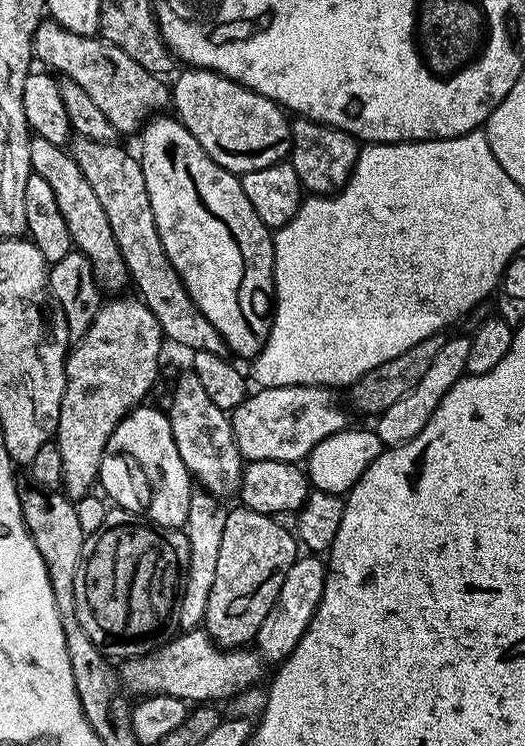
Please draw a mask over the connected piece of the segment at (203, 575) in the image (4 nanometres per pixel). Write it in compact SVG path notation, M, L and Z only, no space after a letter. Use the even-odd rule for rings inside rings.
M203 490L193 491L189 502L188 520L182 530L188 535L190 546L190 566L184 587L184 597L180 603L179 627L184 630L199 628L204 623L206 602L210 598L210 586L214 586L214 569L218 567L218 549L222 546L222 530L226 526L229 509L223 508L217 497Z

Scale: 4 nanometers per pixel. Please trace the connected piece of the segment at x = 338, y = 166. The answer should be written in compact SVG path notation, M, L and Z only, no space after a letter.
M296 118L291 121L291 126L290 162L294 166L294 174L298 174L301 188L305 193L317 196L332 196L339 192L348 184L348 177L352 175L352 167L356 165L361 150L356 137L316 120Z

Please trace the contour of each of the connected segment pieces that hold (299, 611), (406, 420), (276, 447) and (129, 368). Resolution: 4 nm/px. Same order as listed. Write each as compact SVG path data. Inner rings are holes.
M297 555L294 566L290 566L290 574L286 574L286 582L282 582L282 590L278 594L270 614L266 614L262 626L258 626L254 648L261 660L272 666L279 665L294 650L294 646L298 646L302 634L306 634L306 630L318 610L318 602L322 598L326 586L327 573L325 561L319 555Z
M453 335L446 342L446 346L442 346L442 351L434 357L434 363L431 364L430 371L422 377L422 382L418 382L418 386L414 386L414 390L410 390L410 394L406 394L406 398L398 398L398 402L394 402L394 406L390 406L375 417L374 431L376 437L383 442L385 449L402 446L406 442L410 442L410 438L422 434L422 426L426 426L426 422L430 422L434 410L438 410L438 402L442 402L442 398L446 398L450 386L458 383L461 376L468 372L466 358L470 358L469 337Z
M299 384L277 388L257 387L230 413L232 433L241 457L245 461L261 460L262 462L290 462L291 464L307 461L308 455L312 453L314 446L318 446L318 442L322 442L322 438L330 438L349 427L349 413L342 400L342 405L340 405L339 398L332 392L335 391L331 387L319 384Z
M121 295L109 302L101 303L94 322L90 322L90 330L75 341L76 344L67 353L64 362L66 374L66 390L62 394L62 406L58 414L58 426L54 442L58 450L62 450L62 491L69 500L80 502L80 499L100 479L100 463L106 450L106 442L110 442L110 434L122 422L124 415L133 408L145 403L144 395L155 389L156 375L160 372L160 340L162 333L158 326L158 318L150 314L144 301L135 295Z

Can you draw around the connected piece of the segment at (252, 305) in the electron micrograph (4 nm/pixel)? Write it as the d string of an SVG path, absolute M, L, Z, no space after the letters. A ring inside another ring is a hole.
M160 114L149 119L143 125L138 136L140 139L138 159L142 166L142 178L146 178L146 194L150 194L150 210L154 210L154 226L158 226L158 238L162 238L162 250L166 250L166 258L170 258L174 270L182 278L194 306L198 306L198 310L202 310L202 314L206 314L206 318L210 318L210 326L214 326L214 330L218 330L218 334L222 334L222 338L228 343L228 352L232 354L237 352L240 356L254 358L266 346L266 338L270 338L270 330L272 329L276 290L273 229L267 228L262 222L262 218L258 218L254 206L250 206L250 198L246 198L246 190L242 190L240 185L240 176L235 172L227 172L222 166L218 166L218 162L214 162L214 158L210 158L210 154L206 154L206 150L202 150L198 138L194 138L194 134L190 134L190 130L186 130L186 126L181 124L179 119L167 120L166 117L167 115Z

